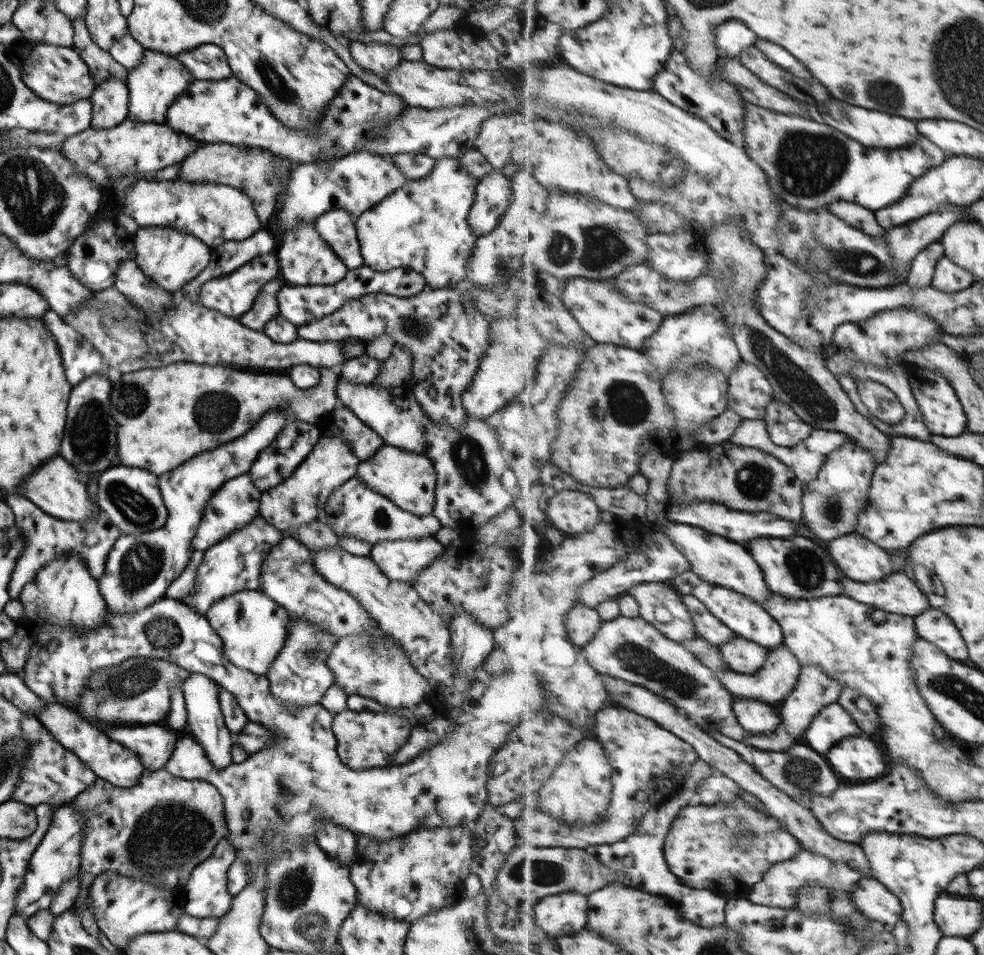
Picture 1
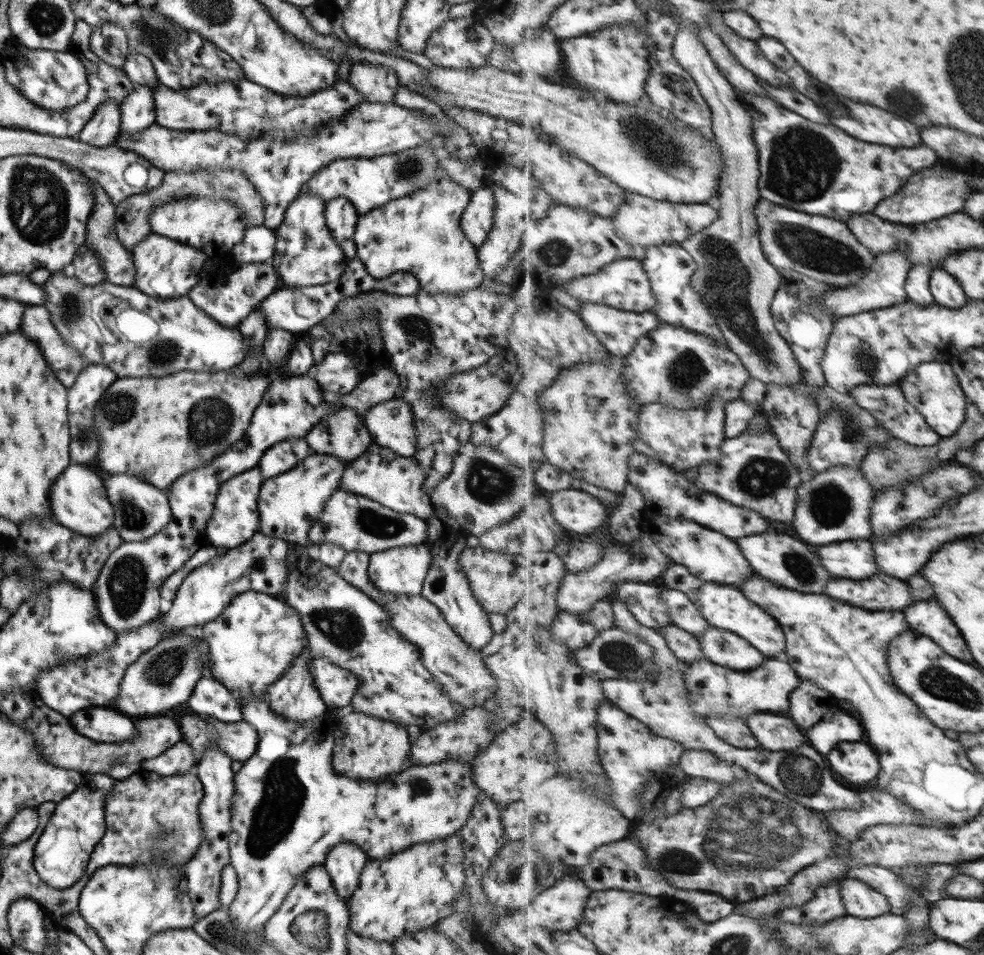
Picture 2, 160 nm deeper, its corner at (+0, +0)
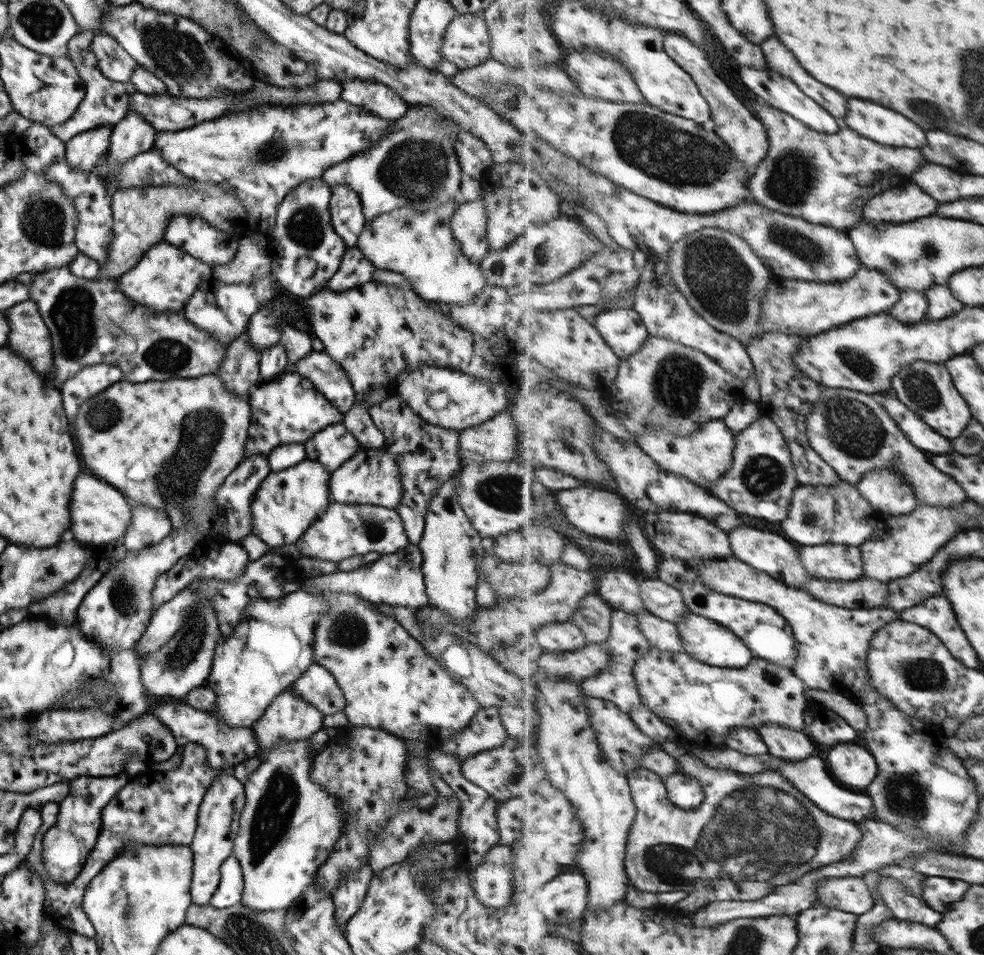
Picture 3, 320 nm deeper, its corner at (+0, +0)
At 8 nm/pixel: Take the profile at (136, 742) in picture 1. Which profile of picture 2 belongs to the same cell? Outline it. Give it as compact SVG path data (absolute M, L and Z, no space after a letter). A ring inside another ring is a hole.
M86 706L68 716L72 729L90 741L120 743L136 735L133 719L108 707Z

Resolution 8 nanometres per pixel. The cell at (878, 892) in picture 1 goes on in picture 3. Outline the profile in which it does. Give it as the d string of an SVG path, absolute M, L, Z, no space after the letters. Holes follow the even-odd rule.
M829 877L820 880L818 886L817 904L858 915L874 907L875 899L865 877Z

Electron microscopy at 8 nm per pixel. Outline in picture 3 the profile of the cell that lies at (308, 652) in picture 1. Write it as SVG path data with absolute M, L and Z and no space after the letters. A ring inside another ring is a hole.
M287 688L270 702L270 705L263 711L253 725L250 726L254 738L256 738L259 753L269 751L269 748L281 745L281 742L292 740L303 740L317 732L321 727L323 715L302 698L293 695L291 688Z

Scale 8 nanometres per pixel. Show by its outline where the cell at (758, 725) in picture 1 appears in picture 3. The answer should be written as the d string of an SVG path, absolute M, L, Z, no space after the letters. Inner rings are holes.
M768 724L757 729L757 732L767 743L769 753L779 759L797 763L815 756L815 744L807 731L791 730L780 724Z

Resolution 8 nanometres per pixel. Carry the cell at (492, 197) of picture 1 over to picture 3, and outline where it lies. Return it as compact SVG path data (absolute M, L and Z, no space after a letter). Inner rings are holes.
M476 199L459 205L459 208L450 216L448 225L452 237L459 243L463 256L479 264L488 252L483 200Z

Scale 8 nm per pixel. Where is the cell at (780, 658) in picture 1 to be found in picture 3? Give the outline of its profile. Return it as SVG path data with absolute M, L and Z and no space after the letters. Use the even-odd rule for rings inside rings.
M653 647L636 661L633 676L637 681L642 702L676 732L694 741L703 750L724 746L726 737L735 727L759 729L768 724L780 724L791 730L807 731L807 686L788 666L755 657L745 668L728 669L701 662L686 652L665 652Z

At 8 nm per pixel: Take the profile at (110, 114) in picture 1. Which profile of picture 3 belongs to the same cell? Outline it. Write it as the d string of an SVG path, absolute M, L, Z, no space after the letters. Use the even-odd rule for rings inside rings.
M100 126L80 133L64 144L65 163L81 173L90 172L109 148L112 126Z

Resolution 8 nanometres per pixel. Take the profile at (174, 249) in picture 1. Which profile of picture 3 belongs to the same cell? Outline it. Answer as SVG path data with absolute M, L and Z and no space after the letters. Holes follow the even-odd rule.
M164 240L148 248L130 270L115 281L121 294L157 312L178 312L200 282L212 277L212 268Z

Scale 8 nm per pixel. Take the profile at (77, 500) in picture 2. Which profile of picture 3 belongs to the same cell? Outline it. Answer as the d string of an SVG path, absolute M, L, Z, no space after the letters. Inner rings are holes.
M89 472L79 474L73 482L71 492L70 526L72 538L79 543L107 544L112 540L121 540L126 533L131 518L130 504L116 488L93 478Z

